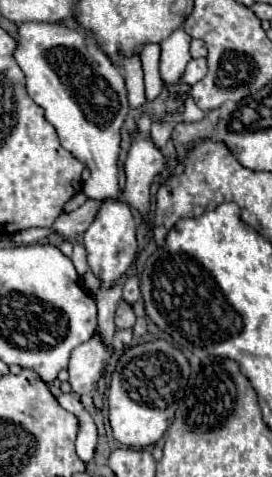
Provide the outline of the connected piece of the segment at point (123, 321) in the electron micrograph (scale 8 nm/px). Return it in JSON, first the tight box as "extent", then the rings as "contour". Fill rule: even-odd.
{"extent":[115,300,135,328],"contour":[[[121,300],[117,306],[117,314],[115,314],[115,326],[117,328],[131,328],[133,324],[135,324],[135,312],[125,300]]]}

